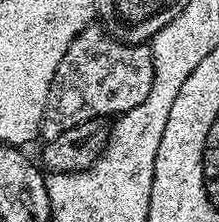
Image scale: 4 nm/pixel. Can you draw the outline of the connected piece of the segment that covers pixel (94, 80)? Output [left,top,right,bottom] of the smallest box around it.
[41,24,154,141]

